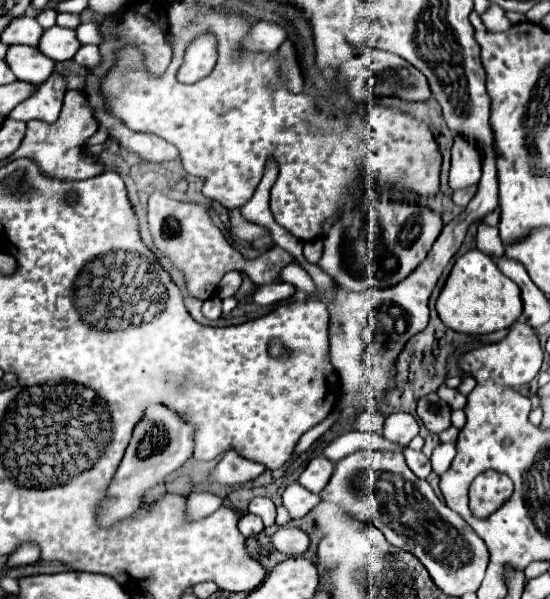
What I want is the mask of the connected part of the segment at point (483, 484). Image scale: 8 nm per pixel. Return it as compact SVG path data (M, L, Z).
M484 472L476 476L470 486L470 510L476 516L488 516L508 498L504 492L512 492L512 480L500 472Z

